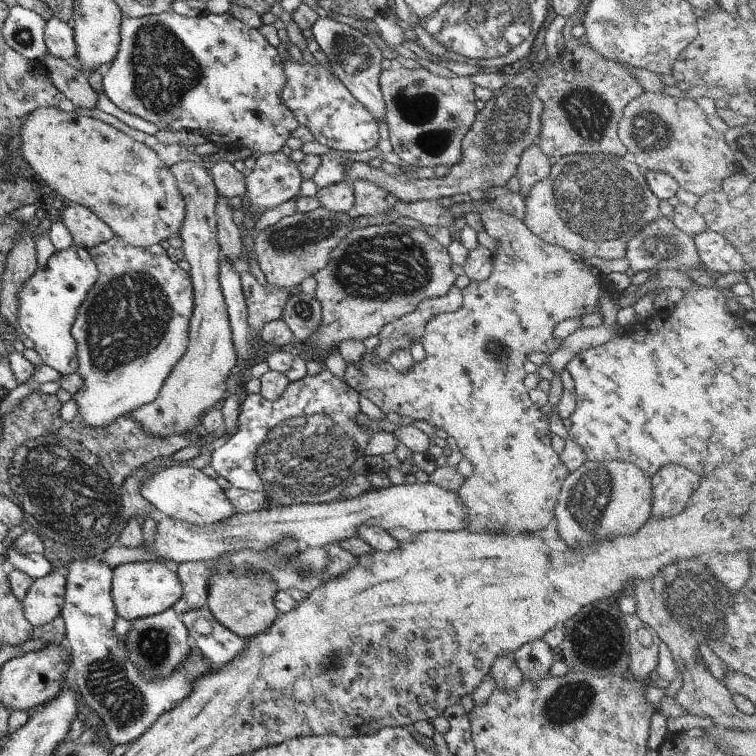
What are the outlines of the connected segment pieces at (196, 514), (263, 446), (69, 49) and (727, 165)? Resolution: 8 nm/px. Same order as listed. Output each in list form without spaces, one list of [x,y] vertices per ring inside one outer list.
[[[165,466],[157,472],[153,472],[145,482],[141,482],[139,492],[149,504],[153,504],[161,514],[187,524],[195,526],[207,526],[207,524],[219,524],[221,520],[227,520],[236,513],[227,496],[215,482],[203,472],[189,466]]]
[[[328,369],[288,382],[277,400],[268,401],[259,393],[242,393],[235,434],[215,445],[209,466],[231,487],[245,491],[265,491],[277,496],[282,505],[323,504],[344,498],[345,488],[357,474],[366,474],[364,449],[372,431],[357,424],[358,393]]]
[[[51,17],[44,26],[44,45],[46,52],[53,58],[67,60],[75,54],[75,43],[72,29],[66,22],[58,18]]]
[[[643,90],[623,106],[616,133],[640,169],[668,174],[678,186],[698,197],[709,190],[721,191],[723,179],[741,170],[723,134],[709,126],[695,101],[683,96]]]

